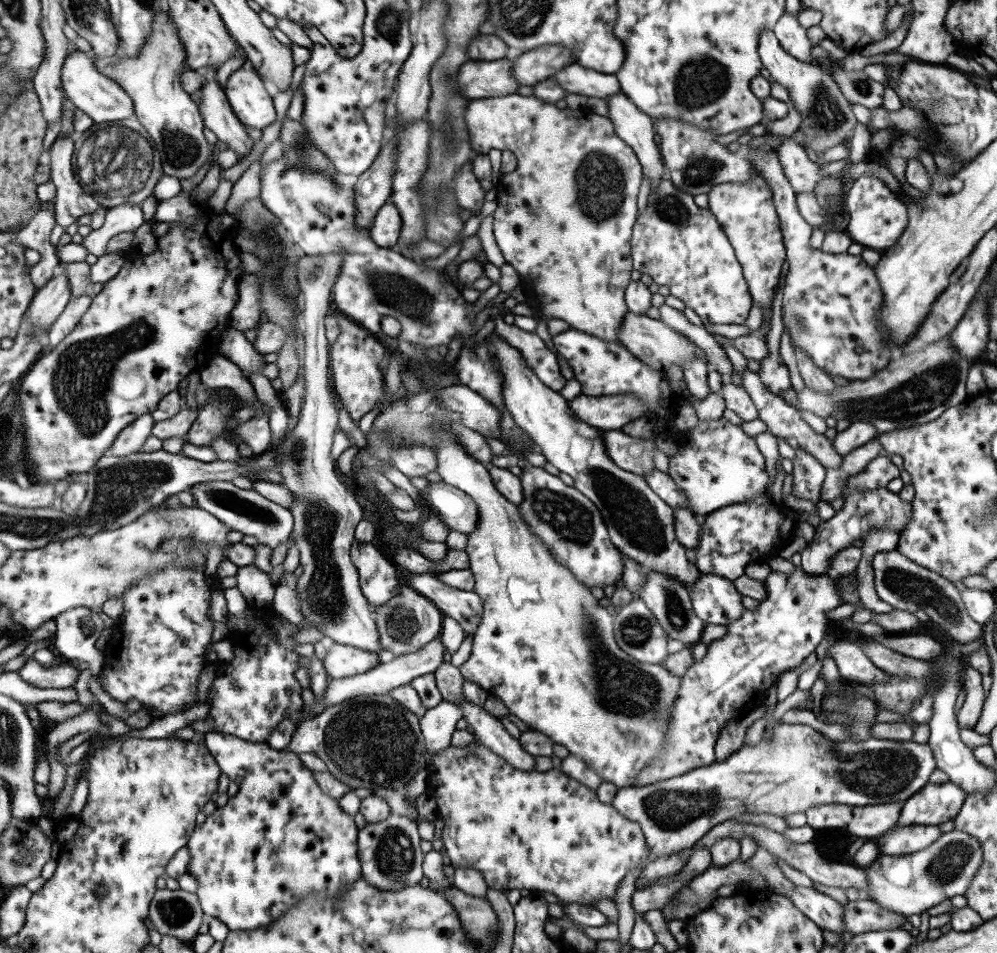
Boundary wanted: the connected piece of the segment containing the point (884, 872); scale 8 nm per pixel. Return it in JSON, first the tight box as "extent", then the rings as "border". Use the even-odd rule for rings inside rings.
{"extent":[865,829,981,914],"border":[[[952,829],[940,835],[923,850],[900,856],[878,855],[865,870],[867,895],[865,900],[881,908],[902,914],[920,914],[953,896],[960,896],[969,887],[971,879],[981,867],[981,843],[966,832]]]}

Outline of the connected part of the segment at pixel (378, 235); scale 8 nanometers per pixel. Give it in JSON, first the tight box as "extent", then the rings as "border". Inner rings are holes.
{"extent":[368,202,401,249],"border":[[[386,202],[372,218],[368,235],[377,246],[391,249],[398,242],[400,226],[401,217],[397,207]]]}

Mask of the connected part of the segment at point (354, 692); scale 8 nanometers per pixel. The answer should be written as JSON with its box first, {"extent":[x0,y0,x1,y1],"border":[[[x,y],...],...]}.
{"extent":[313,637,446,715],"border":[[[437,637],[430,640],[425,646],[421,647],[417,652],[411,654],[405,654],[399,657],[393,658],[391,662],[387,664],[379,664],[375,668],[364,672],[363,674],[349,676],[345,678],[329,678],[326,681],[326,691],[324,692],[324,698],[322,700],[316,700],[313,705],[315,715],[319,714],[323,709],[334,704],[339,704],[346,698],[353,698],[353,696],[367,696],[369,694],[382,694],[387,695],[390,690],[402,684],[408,683],[412,678],[433,673],[439,665],[441,665],[443,659],[443,651],[446,650],[443,641]]]}

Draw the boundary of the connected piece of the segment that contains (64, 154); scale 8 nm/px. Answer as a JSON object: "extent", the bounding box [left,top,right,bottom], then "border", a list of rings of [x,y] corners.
{"extent":[48,137,103,229],"border":[[[57,137],[48,157],[53,183],[57,188],[55,218],[63,229],[75,224],[81,216],[92,215],[96,210],[103,209],[98,200],[85,192],[77,182],[73,170],[73,152],[75,142],[71,137]]]}

